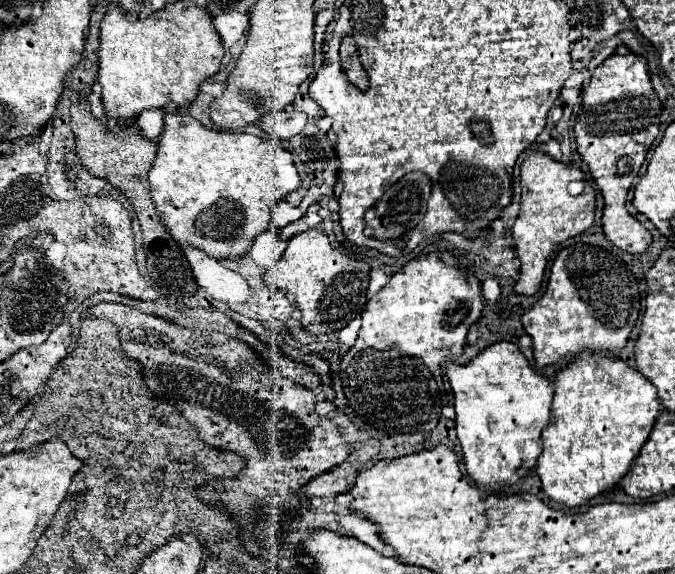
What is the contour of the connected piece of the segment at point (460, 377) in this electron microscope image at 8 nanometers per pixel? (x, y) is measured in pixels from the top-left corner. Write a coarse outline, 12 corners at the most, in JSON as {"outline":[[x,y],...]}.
{"outline":[[511,342],[447,364],[469,478],[541,454],[553,388]]}

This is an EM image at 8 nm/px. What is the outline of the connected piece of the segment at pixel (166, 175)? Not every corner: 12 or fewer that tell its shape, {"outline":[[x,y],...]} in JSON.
{"outline":[[165,114],[149,170],[181,246],[243,256],[301,186],[273,140]]}

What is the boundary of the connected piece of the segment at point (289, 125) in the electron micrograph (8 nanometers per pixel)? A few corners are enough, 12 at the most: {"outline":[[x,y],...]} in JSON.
{"outline":[[293,108],[269,112],[261,130],[271,138],[289,140],[307,124],[307,114]]}

